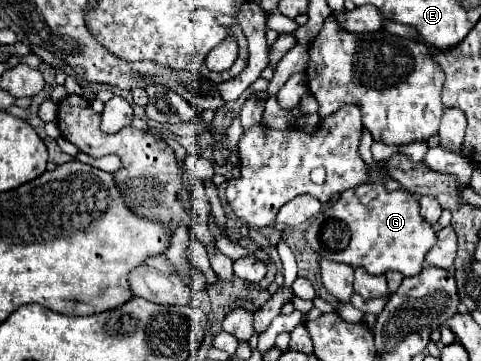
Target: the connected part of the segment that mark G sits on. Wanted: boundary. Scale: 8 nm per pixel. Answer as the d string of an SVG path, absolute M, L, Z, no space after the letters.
M363 183L361 187L343 191L333 205L325 207L305 229L303 237L305 243L323 259L347 263L351 267L363 267L369 275L383 275L385 271L391 269L391 271L399 271L405 277L415 277L423 271L425 255L435 245L437 233L421 219L419 201L413 195L405 191L387 193L381 183Z

